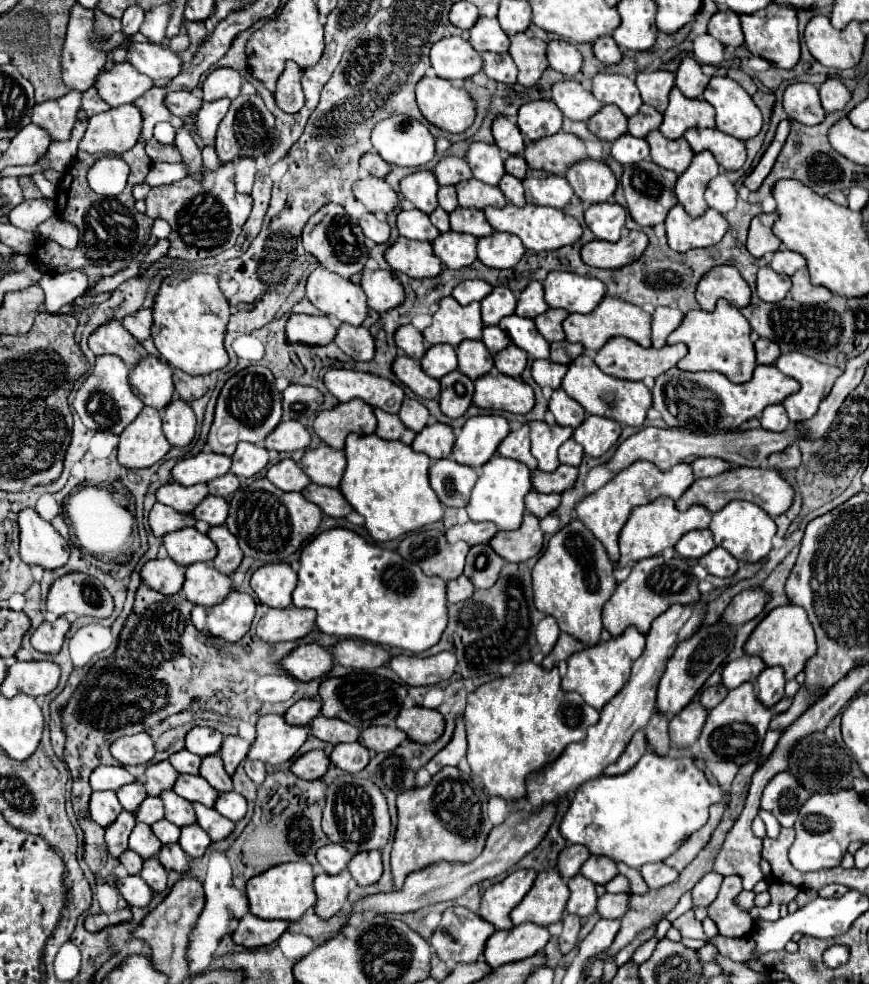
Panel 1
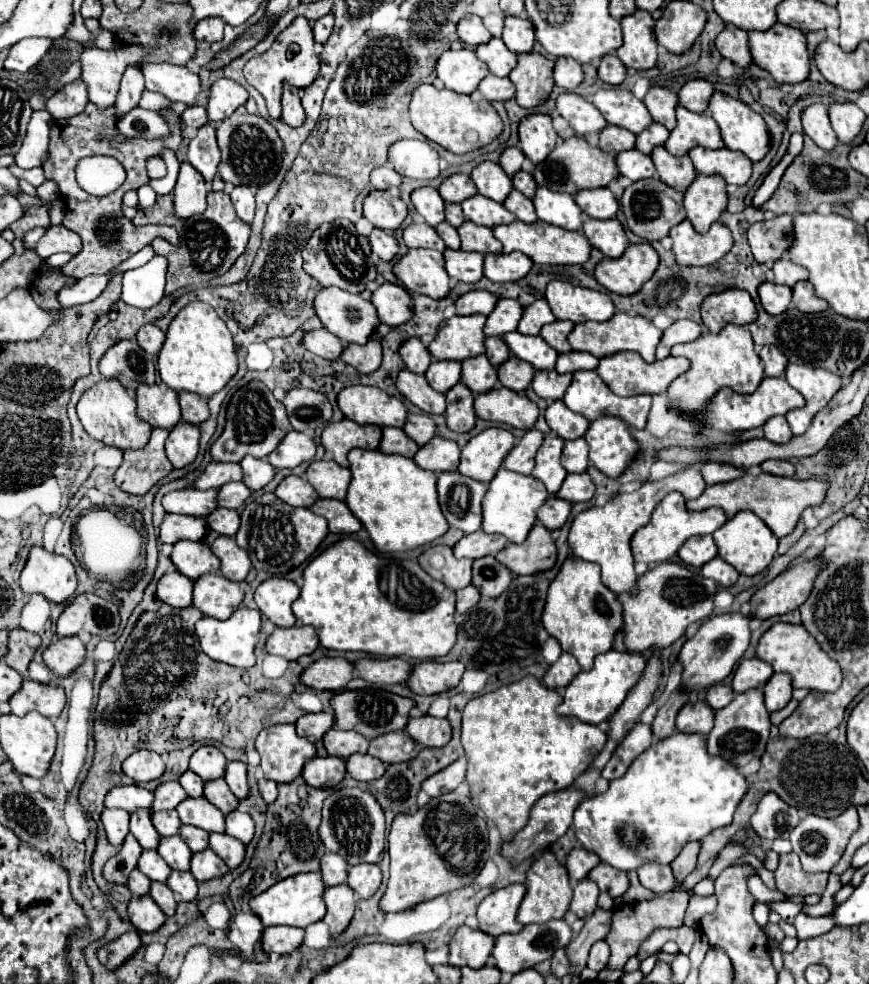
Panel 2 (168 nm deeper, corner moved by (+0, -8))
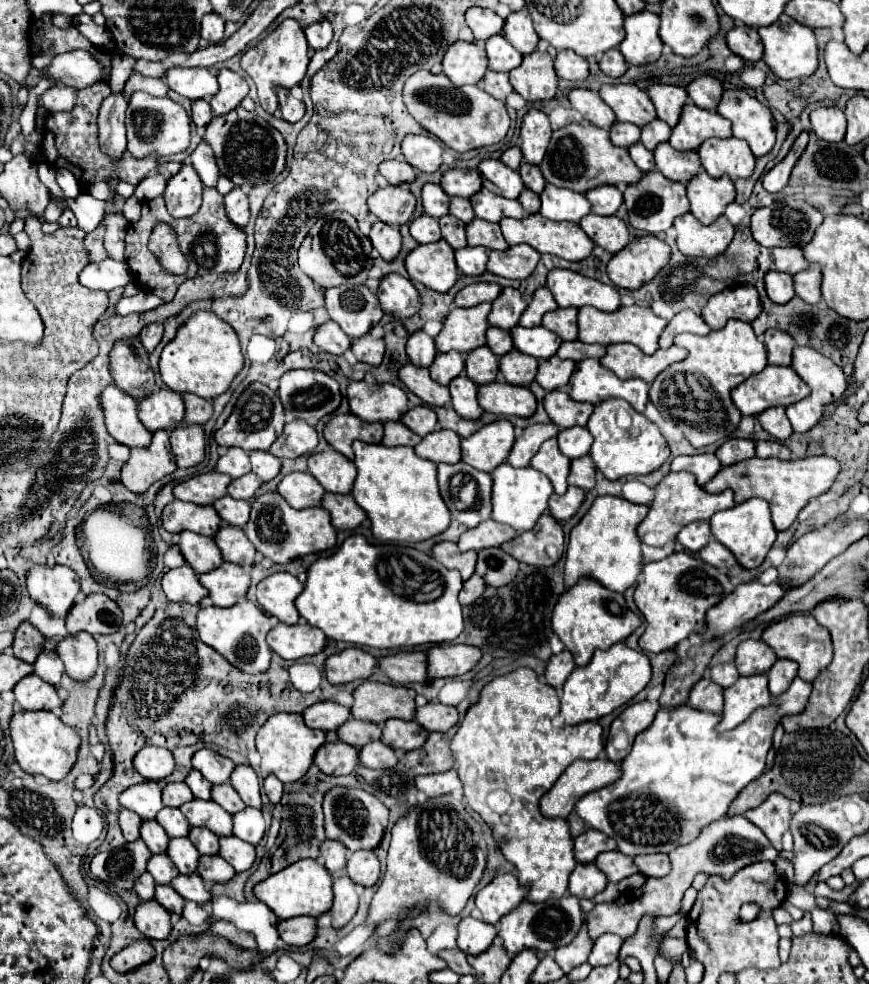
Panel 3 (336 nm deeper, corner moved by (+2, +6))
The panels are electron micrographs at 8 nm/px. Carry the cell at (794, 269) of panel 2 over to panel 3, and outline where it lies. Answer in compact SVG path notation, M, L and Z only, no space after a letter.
M774 248L774 264L778 272L786 272L786 274L798 274L800 270L808 268L808 260L804 258L800 248Z

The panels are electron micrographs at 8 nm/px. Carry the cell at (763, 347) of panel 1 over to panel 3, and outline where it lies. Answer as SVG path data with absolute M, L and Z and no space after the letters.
M766 330L764 344L766 344L766 350L768 350L768 364L790 366L792 350L794 350L796 342L794 342L794 338L790 338L788 332Z

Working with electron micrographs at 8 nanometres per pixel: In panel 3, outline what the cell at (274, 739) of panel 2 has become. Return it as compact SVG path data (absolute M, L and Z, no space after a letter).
M274 714L258 730L258 736L256 736L256 748L262 756L260 778L274 774L284 784L300 780L308 772L308 768L312 766L314 754L324 744L324 740L326 740L326 732L308 728L300 714Z

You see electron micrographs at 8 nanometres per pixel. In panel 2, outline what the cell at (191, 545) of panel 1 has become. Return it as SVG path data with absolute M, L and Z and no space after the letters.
M180 540L174 544L170 558L178 568L178 572L188 576L190 580L196 580L206 572L216 572L220 568L220 560L212 554L212 550L204 542Z

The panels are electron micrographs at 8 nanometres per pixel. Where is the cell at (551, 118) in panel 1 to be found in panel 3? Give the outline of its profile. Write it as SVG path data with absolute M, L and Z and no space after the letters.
M530 110L524 116L520 128L520 140L522 140L520 150L524 154L524 160L530 164L540 164L546 154L550 136L552 136L552 128L548 116L540 110Z

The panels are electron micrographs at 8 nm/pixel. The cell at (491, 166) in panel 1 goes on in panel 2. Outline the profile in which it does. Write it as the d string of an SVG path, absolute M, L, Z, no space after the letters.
M488 160L480 162L478 166L474 166L470 176L472 176L478 192L496 202L504 202L504 198L512 190L510 176L496 162L488 162Z

